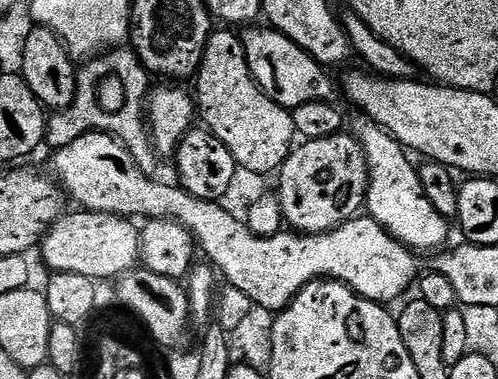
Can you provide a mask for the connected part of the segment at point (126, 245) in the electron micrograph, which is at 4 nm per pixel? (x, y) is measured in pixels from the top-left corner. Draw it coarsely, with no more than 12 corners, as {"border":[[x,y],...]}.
{"border":[[68,211],[41,241],[52,273],[102,282],[140,263],[125,216]]}

